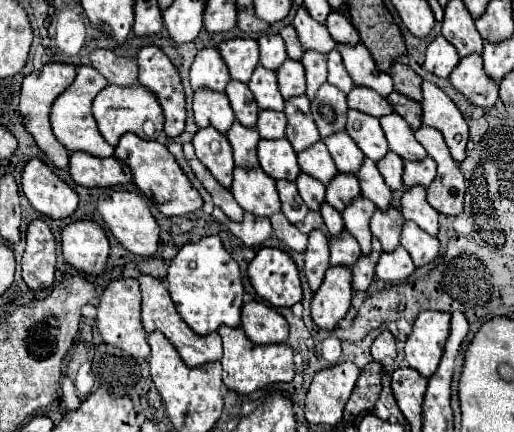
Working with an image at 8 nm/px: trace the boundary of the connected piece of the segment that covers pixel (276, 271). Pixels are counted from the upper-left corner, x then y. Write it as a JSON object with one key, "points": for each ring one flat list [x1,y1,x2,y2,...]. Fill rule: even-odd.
{"points":[[279,248,257,250,247,274,255,292,271,306,293,306,303,296,295,262]]}

